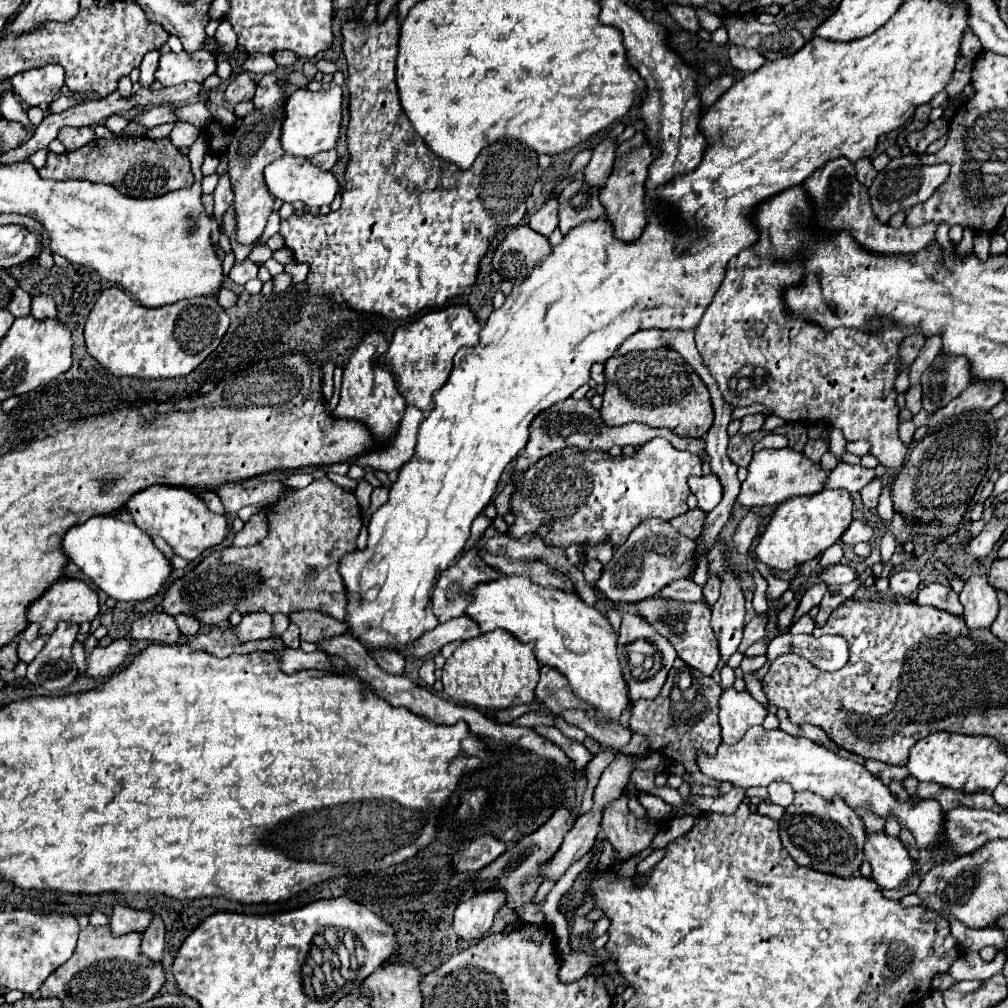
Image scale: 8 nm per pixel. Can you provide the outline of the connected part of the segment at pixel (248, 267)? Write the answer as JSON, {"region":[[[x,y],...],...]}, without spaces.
{"region":[[[244,260],[242,264],[234,264],[232,272],[230,272],[230,278],[236,282],[236,284],[246,284],[248,280],[256,278],[258,274],[258,266],[252,262],[252,260]]]}

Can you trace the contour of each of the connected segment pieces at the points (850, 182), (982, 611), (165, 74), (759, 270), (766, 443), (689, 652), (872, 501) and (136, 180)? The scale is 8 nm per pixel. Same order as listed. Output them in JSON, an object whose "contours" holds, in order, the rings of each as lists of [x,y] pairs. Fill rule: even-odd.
{"contours":[[[[836,158],[818,168],[810,178],[804,182],[804,190],[808,192],[810,200],[816,206],[816,226],[826,230],[826,232],[838,232],[838,230],[848,230],[854,234],[854,238],[866,246],[872,252],[898,252],[898,254],[914,254],[922,248],[926,248],[936,236],[936,224],[924,224],[918,228],[912,228],[908,224],[902,224],[900,228],[892,228],[888,224],[880,224],[876,220],[876,214],[870,206],[868,200],[868,188],[864,188],[856,180],[856,170],[854,162],[848,158]]],[[[972,576],[966,580],[960,602],[964,606],[962,618],[970,630],[990,628],[998,614],[998,600],[992,586],[986,582],[986,576]]],[[[196,50],[192,54],[168,52],[162,54],[160,58],[156,80],[162,86],[176,86],[188,80],[204,82],[214,72],[216,72],[216,56],[208,50]]],[[[742,250],[728,262],[726,278],[722,280],[714,300],[706,308],[698,328],[696,328],[696,348],[704,360],[704,366],[710,370],[710,376],[716,380],[724,402],[732,408],[764,404],[770,414],[780,416],[786,422],[798,424],[826,424],[830,428],[842,430],[846,440],[868,440],[870,454],[890,470],[900,472],[906,462],[908,446],[898,436],[898,406],[894,378],[898,376],[898,346],[908,336],[914,334],[912,328],[894,328],[884,322],[882,336],[870,336],[868,332],[856,332],[856,336],[838,338],[828,336],[816,324],[794,320],[780,298],[786,286],[796,284],[800,276],[800,264],[774,264],[770,270],[764,270],[764,260],[752,256],[750,250]]],[[[767,434],[756,446],[754,446],[754,452],[758,450],[764,450],[764,448],[784,448],[788,444],[786,437],[781,434]]],[[[648,598],[638,604],[636,610],[640,616],[644,616],[650,624],[654,624],[676,648],[678,656],[692,668],[700,670],[704,676],[710,676],[716,670],[716,664],[720,660],[718,642],[710,628],[710,608],[702,602],[676,602],[676,600],[664,600],[664,598]]],[[[874,478],[866,488],[860,490],[860,496],[862,496],[862,504],[868,508],[868,510],[874,510],[878,506],[878,496],[882,492],[882,486],[880,486],[880,480]]],[[[122,136],[114,140],[96,140],[94,144],[86,144],[66,154],[50,152],[46,166],[38,170],[38,174],[42,178],[52,178],[52,180],[68,180],[70,176],[78,176],[90,182],[104,182],[104,184],[112,184],[122,194],[134,198],[136,196],[154,198],[172,190],[192,186],[192,170],[188,156],[182,154],[170,142],[170,138],[152,140],[148,136],[138,136],[138,138]]]]}

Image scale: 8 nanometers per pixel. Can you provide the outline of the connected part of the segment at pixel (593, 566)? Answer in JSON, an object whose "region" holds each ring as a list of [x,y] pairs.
{"region":[[[588,560],[582,568],[585,580],[589,584],[594,584],[600,578],[603,567],[604,566],[598,562],[598,560]]]}

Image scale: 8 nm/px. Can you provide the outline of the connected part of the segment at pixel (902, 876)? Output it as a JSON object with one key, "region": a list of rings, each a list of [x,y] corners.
{"region":[[[884,832],[866,834],[864,852],[872,864],[872,878],[880,888],[904,888],[908,886],[910,876],[922,880],[930,870],[930,864],[918,864],[912,860],[906,846]]]}

